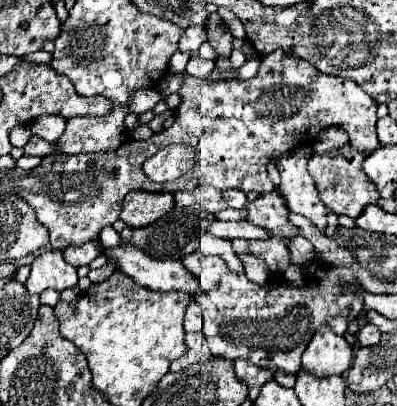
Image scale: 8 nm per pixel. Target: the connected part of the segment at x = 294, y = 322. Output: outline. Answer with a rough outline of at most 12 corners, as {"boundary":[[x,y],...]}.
{"boundary":[[220,255],[180,259],[212,355],[296,373],[320,325],[362,311],[346,267],[266,289]]}

